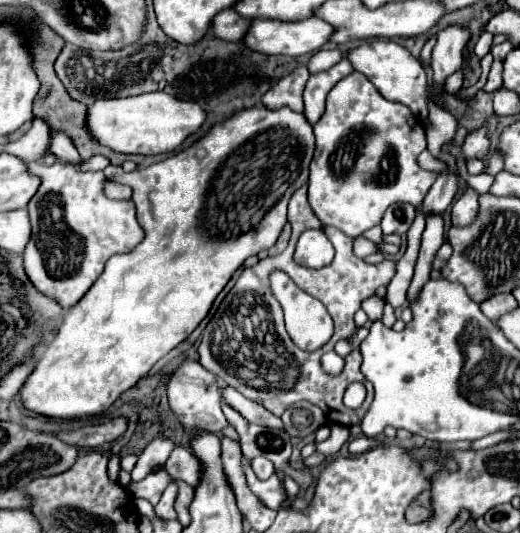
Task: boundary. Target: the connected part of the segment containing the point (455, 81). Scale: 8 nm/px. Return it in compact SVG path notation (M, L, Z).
M458 70L458 72L454 72L454 76L450 76L450 78L446 80L446 92L448 92L450 96L458 96L460 88L462 88L462 72Z

